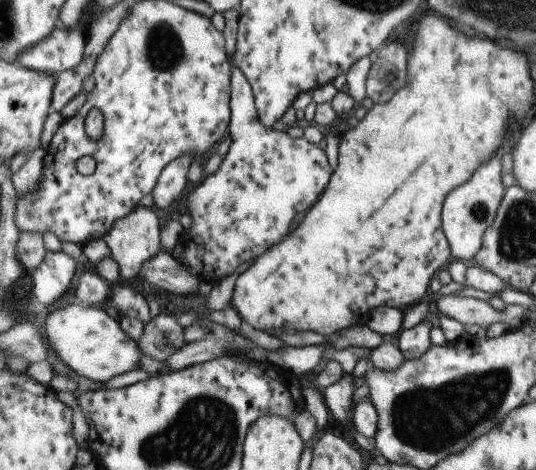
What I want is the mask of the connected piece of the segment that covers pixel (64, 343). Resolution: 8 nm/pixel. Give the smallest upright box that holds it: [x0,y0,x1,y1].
[45,303,143,383]

